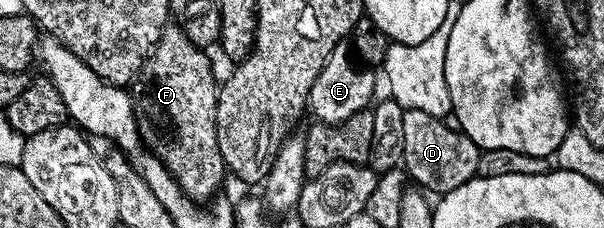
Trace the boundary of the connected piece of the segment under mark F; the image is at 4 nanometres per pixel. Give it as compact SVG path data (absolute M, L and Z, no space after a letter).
M173 27L163 29L159 42L145 59L148 71L132 81L133 112L137 116L137 131L153 155L177 179L186 196L205 202L227 176L217 141L219 80L213 77L210 53L191 42L184 27Z

